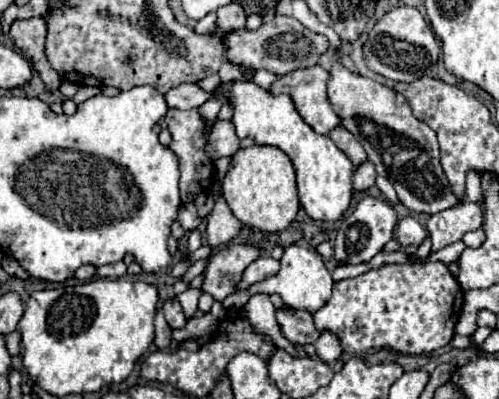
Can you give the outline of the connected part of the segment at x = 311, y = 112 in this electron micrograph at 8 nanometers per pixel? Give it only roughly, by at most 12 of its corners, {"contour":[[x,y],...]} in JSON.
{"contour":[[321,65],[295,69],[269,93],[289,95],[303,121],[327,135],[339,117]]}

